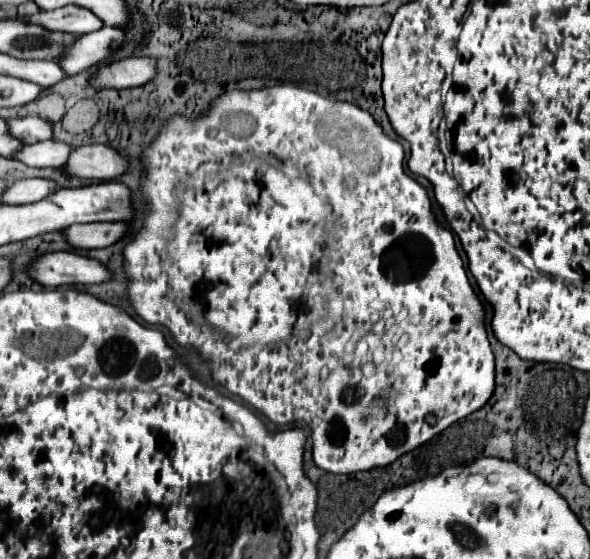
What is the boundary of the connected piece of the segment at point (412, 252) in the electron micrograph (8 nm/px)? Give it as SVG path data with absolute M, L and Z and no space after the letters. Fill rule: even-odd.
M276 85L258 91L230 91L222 95L222 99L216 99L210 110L196 118L196 121L174 117L168 125L164 125L158 139L146 151L144 161L148 165L148 177L144 179L148 215L144 219L144 229L138 231L134 241L126 243L124 247L124 265L130 277L128 289L134 311L152 325L166 325L180 345L194 345L204 357L210 357L214 382L225 388L229 394L239 397L247 406L262 411L273 425L306 425L314 439L312 457L320 469L332 473L354 473L372 467L384 467L396 461L402 453L430 441L434 435L442 433L458 419L478 411L490 399L494 391L494 353L490 349L490 341L482 323L484 307L480 305L468 283L464 263L454 245L454 237L450 231L434 221L426 189L404 173L402 145L386 137L382 133L382 127L372 117L368 117L366 111L352 103L324 99L312 91L294 85ZM326 201L332 205L332 209L328 209ZM170 231L172 239L168 241ZM382 293L392 293L392 313L408 321L404 327L406 343L400 345L400 341L396 341L396 345L388 345L388 349L384 349L380 357L372 357L372 361L364 361L364 365L360 365L360 361L352 361L352 357L344 355L354 355L356 359L362 359L370 355L370 351L378 349L378 343L382 339ZM336 298L337 313L332 313L331 304Z

